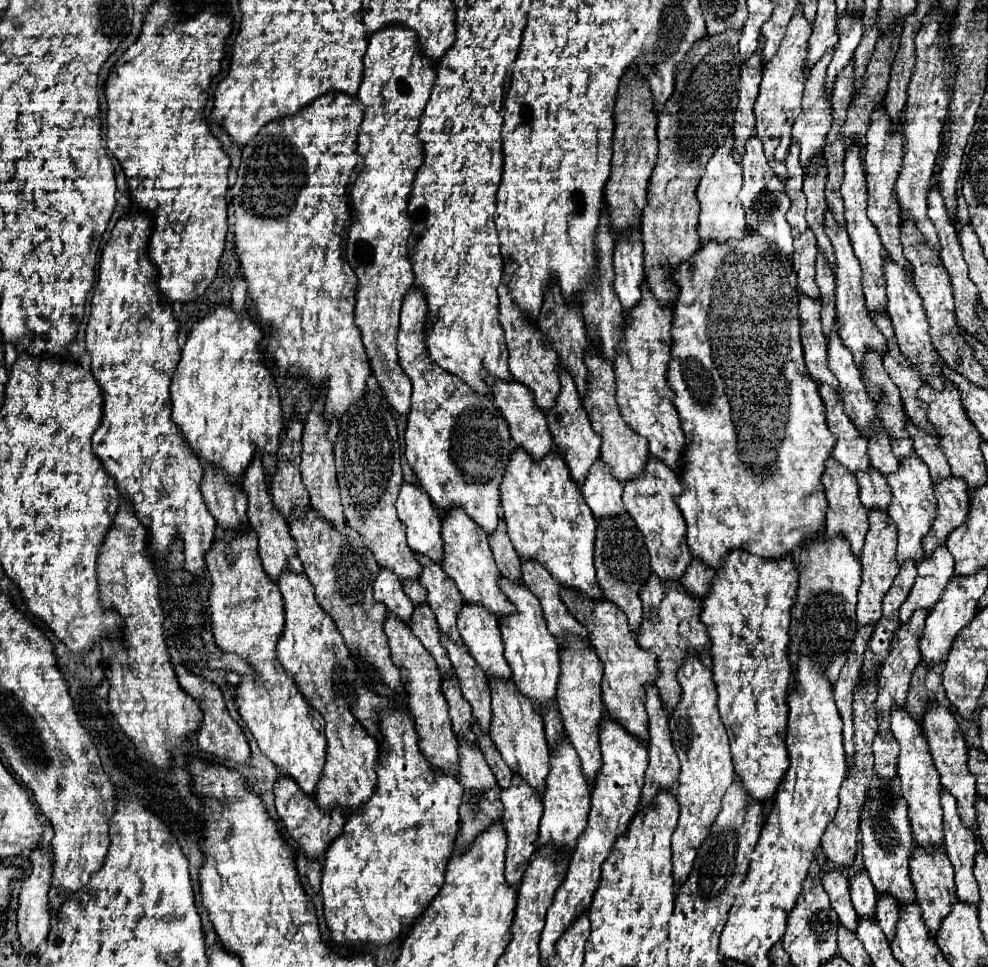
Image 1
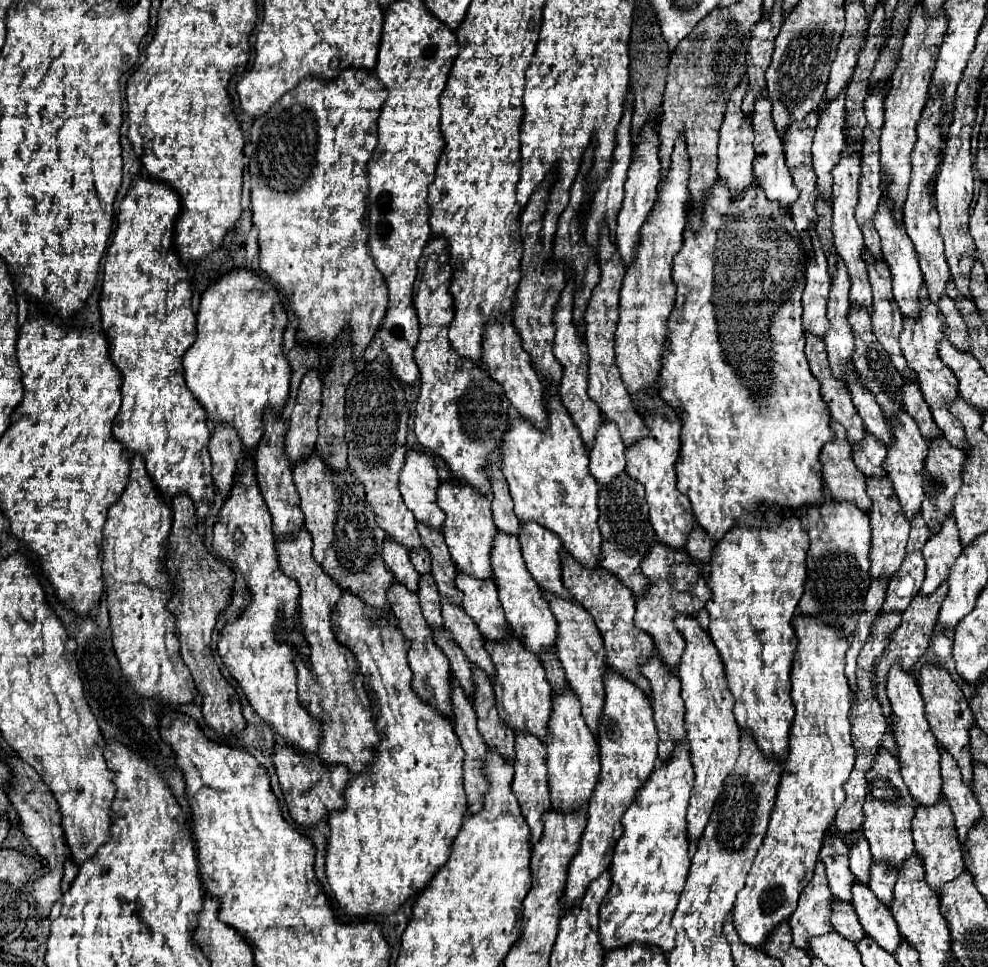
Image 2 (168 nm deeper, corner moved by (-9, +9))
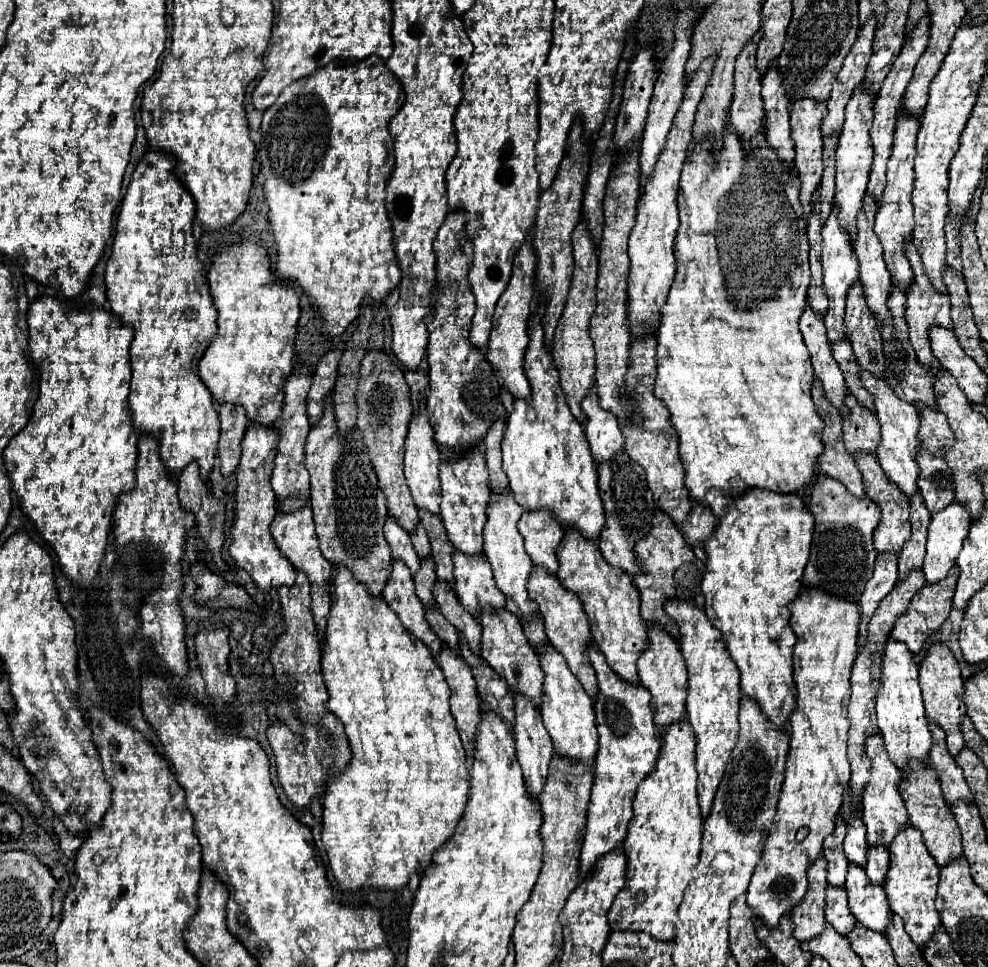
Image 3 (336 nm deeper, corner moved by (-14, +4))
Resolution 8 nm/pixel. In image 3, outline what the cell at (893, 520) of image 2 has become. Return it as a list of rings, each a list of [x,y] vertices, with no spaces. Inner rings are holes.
[[[857,454],[855,456],[855,462],[857,462],[857,468],[861,470],[863,474],[863,484],[865,484],[865,492],[867,496],[877,502],[879,510],[881,510],[881,522],[879,526],[875,528],[875,552],[877,556],[883,556],[883,554],[897,554],[903,550],[905,542],[911,538],[911,524],[909,524],[909,500],[907,496],[895,486],[895,482],[891,482],[885,472],[881,470],[879,462],[875,456],[871,454]]]

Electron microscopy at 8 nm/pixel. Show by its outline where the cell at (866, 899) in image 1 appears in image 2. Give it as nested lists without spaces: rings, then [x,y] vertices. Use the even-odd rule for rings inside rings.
[[[860,837],[850,847],[850,871],[854,873],[854,877],[858,881],[868,883],[870,863],[872,863],[872,855],[870,855],[870,849],[868,849],[868,841],[866,841],[866,837]]]

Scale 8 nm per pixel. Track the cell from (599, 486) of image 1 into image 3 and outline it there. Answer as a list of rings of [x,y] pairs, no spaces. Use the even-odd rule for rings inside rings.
[[[591,388],[589,396],[581,404],[587,422],[585,422],[585,436],[591,444],[591,456],[597,464],[611,460],[611,456],[623,452],[623,432],[621,426],[609,410],[603,410],[595,398],[595,388]]]

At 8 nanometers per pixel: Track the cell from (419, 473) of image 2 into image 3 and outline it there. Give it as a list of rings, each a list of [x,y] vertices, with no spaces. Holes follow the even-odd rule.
[[[419,412],[413,416],[409,434],[405,440],[405,478],[407,486],[411,490],[413,502],[419,510],[427,510],[431,514],[439,514],[439,502],[441,502],[441,488],[439,488],[439,450],[433,442],[433,432],[427,422],[427,412]]]

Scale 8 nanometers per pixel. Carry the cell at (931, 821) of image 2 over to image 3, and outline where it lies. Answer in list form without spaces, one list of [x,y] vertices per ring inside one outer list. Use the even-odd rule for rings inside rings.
[[[919,766],[919,770],[915,770],[915,774],[911,774],[911,778],[903,776],[901,778],[901,796],[905,800],[905,808],[909,812],[911,826],[915,826],[923,834],[925,846],[927,846],[929,854],[937,860],[939,868],[943,868],[951,860],[963,856],[959,826],[957,826],[957,822],[955,822],[955,818],[953,818],[953,814],[941,794],[937,772],[933,768]]]

